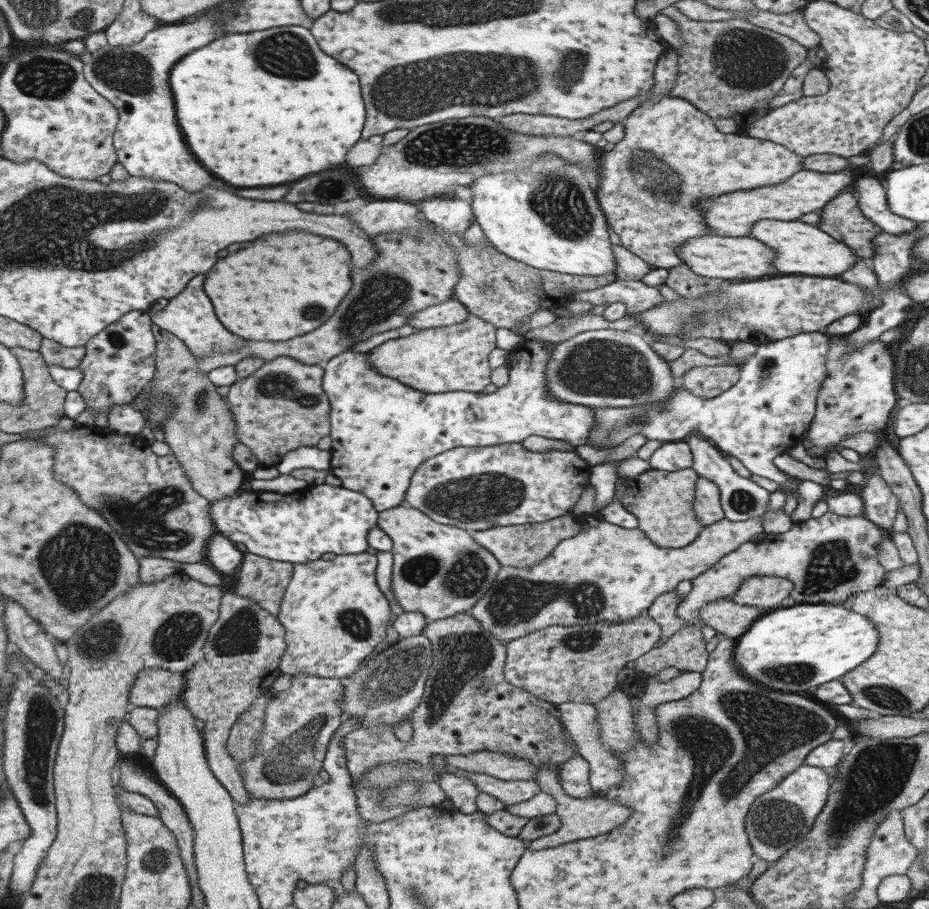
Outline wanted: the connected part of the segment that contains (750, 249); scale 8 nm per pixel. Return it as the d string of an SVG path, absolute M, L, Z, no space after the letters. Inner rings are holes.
M697 236L683 242L675 253L681 257L681 262L689 265L689 269L697 276L703 275L707 279L723 279L741 281L773 277L777 272L773 270L773 256L775 252L765 243L753 237L728 236Z

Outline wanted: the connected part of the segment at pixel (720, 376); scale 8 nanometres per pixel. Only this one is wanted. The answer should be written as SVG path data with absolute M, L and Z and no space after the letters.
M709 366L693 367L683 373L678 383L689 394L699 398L715 398L721 392L725 392L739 378L739 366Z

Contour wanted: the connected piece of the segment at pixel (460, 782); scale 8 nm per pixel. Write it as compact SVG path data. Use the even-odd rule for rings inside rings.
M443 773L435 778L435 782L447 795L454 810L463 814L476 811L474 798L480 792L471 779L467 779L465 775L457 775L457 773Z

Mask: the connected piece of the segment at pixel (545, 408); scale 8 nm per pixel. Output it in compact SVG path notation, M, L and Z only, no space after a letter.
M523 339L508 352L508 381L492 393L451 391L439 394L419 392L393 378L377 374L367 362L364 353L353 350L329 358L322 367L322 389L329 403L330 458L329 470L341 481L341 487L357 491L369 500L379 514L403 504L411 475L421 462L455 447L484 447L520 443L535 435L546 439L561 440L571 446L587 444L589 432L595 424L593 407L557 401L549 397L545 387L545 362L549 362L556 342Z

